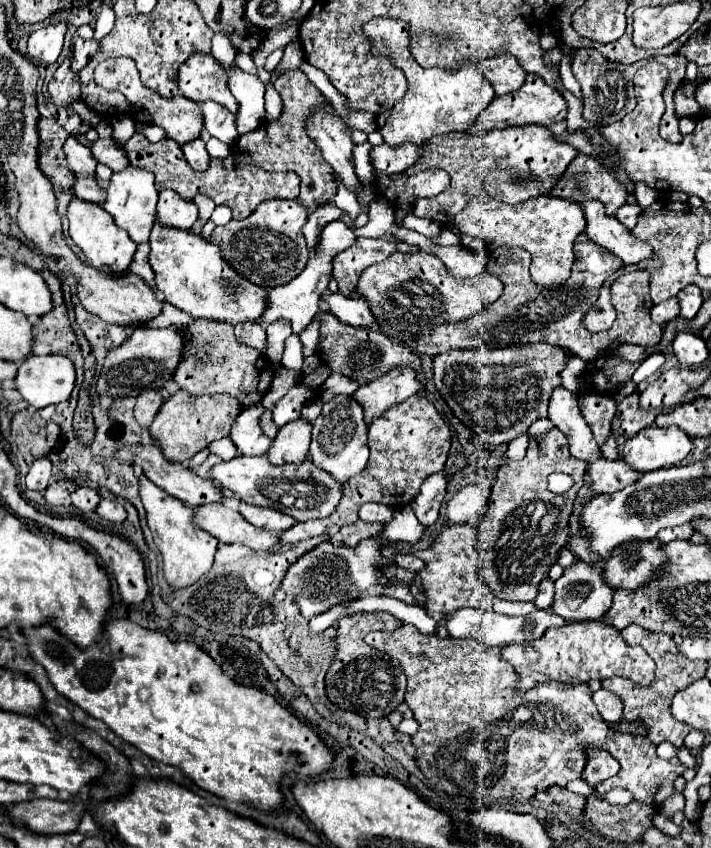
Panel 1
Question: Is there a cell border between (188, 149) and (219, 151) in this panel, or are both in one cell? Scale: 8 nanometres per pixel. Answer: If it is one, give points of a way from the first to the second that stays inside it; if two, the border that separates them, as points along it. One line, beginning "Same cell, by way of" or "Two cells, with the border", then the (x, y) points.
Two cells, with the border (206, 144), (205, 148), (207, 149), (207, 154), (209, 154), (211, 159)

